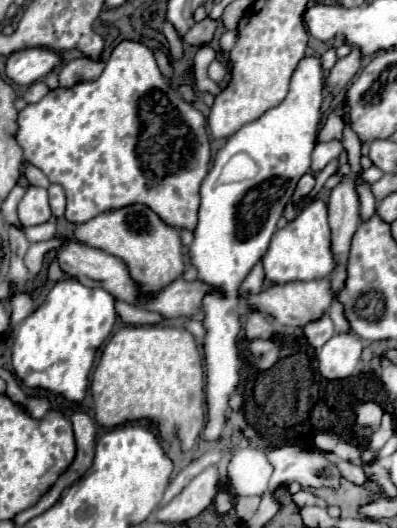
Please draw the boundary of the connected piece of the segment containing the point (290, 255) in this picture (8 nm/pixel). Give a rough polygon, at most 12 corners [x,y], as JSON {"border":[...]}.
{"border":[[306,204],[262,258],[272,284],[334,270],[328,208]]}

